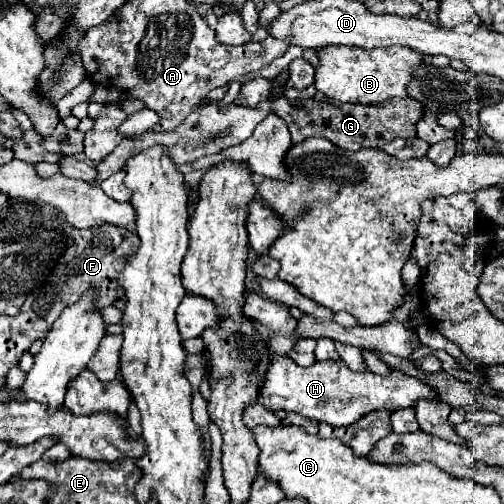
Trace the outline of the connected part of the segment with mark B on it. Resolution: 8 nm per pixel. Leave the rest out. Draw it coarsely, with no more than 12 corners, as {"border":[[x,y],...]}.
{"border":[[333,45],[315,87],[333,101],[409,97],[427,55]]}

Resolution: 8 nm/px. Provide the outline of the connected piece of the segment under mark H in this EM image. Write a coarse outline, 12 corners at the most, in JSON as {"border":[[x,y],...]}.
{"border":[[273,355],[259,401],[327,425],[437,399],[427,383]]}

